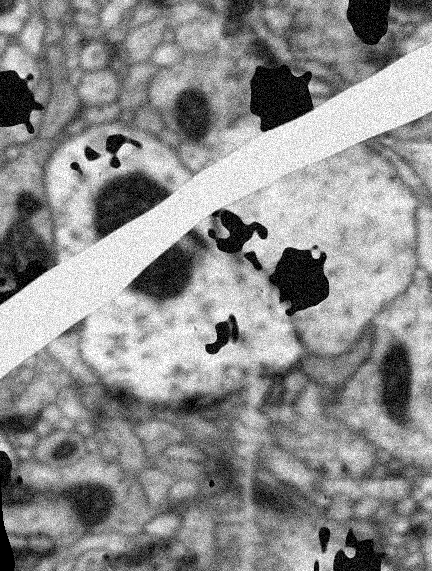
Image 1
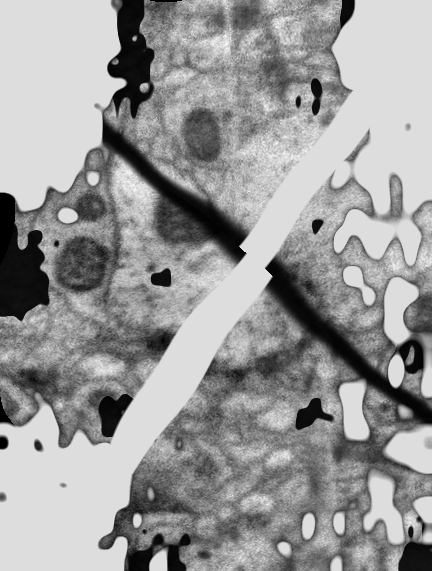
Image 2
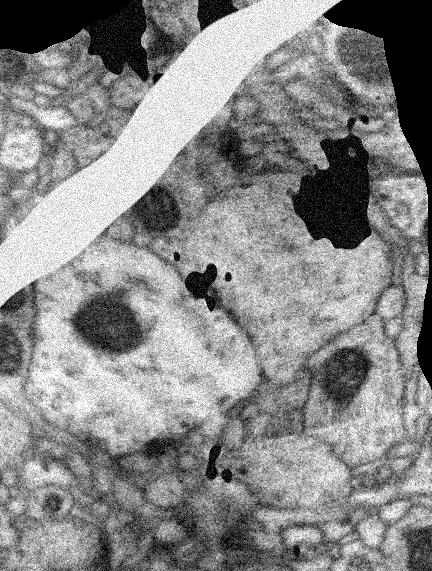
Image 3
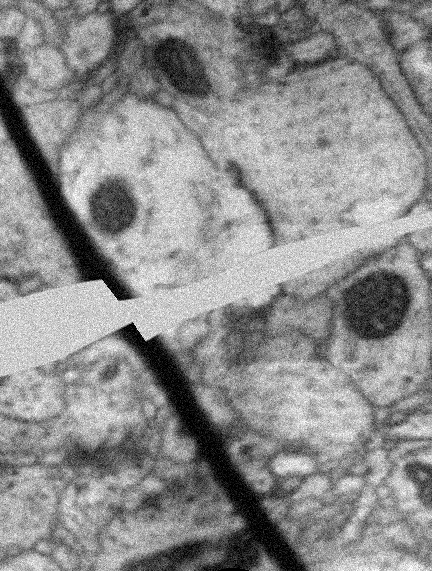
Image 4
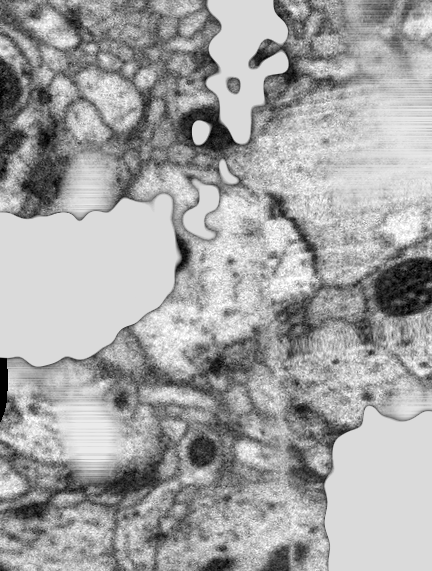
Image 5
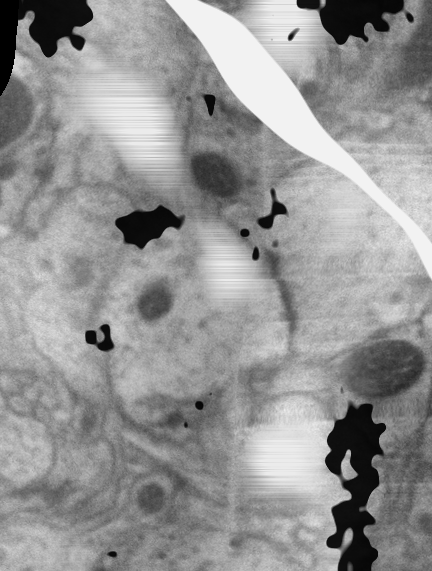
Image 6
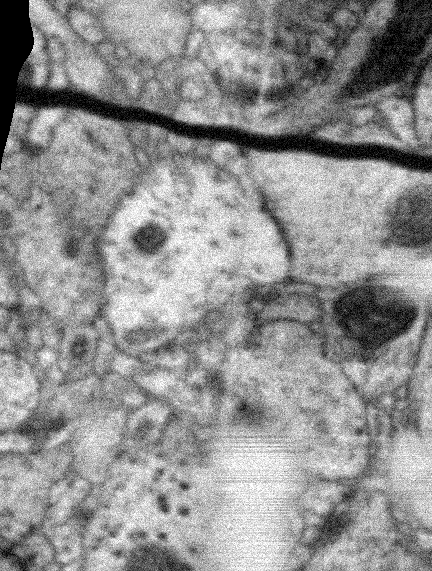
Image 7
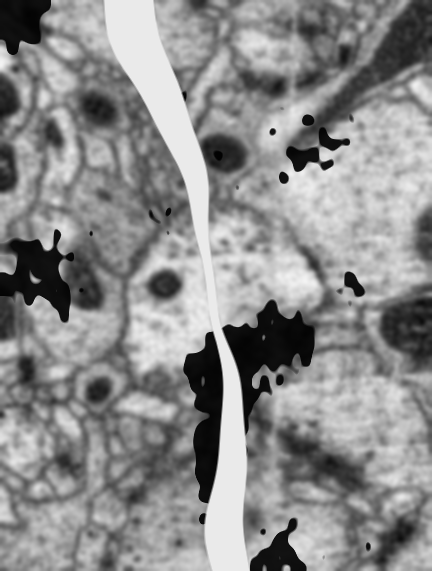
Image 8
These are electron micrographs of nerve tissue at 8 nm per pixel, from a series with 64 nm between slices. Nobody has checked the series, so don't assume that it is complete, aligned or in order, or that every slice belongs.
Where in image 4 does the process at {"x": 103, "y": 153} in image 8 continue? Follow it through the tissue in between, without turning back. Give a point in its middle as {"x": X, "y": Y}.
{"x": 44, "y": 65}

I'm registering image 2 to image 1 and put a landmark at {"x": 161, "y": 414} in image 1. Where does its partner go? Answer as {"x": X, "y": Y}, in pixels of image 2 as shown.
{"x": 238, "y": 379}

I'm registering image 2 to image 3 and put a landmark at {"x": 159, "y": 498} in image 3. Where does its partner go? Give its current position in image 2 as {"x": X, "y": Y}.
{"x": 277, "y": 422}

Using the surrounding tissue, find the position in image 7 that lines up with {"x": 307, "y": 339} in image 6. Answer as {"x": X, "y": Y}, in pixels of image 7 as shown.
{"x": 305, "y": 269}

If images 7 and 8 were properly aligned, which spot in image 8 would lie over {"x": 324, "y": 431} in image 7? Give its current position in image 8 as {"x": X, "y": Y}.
{"x": 385, "y": 444}

